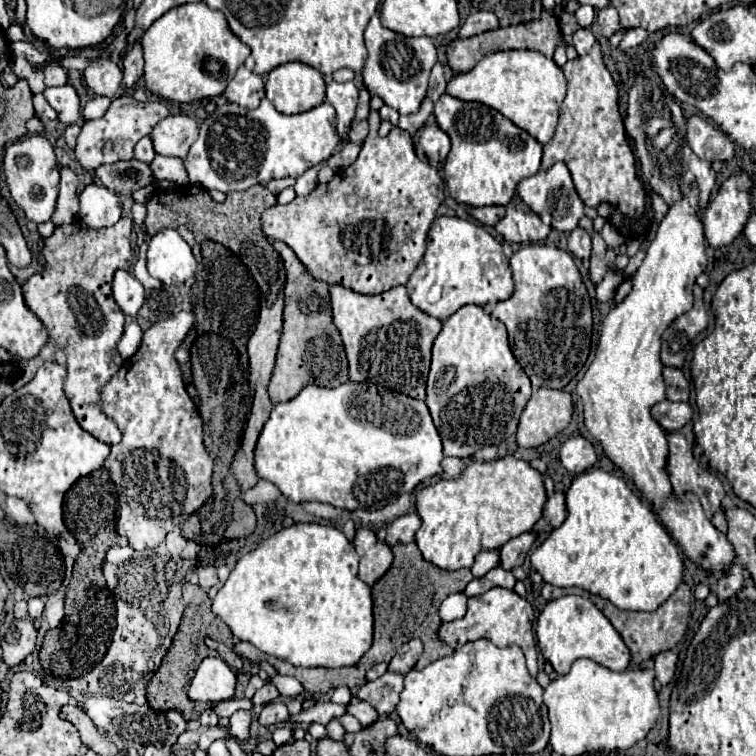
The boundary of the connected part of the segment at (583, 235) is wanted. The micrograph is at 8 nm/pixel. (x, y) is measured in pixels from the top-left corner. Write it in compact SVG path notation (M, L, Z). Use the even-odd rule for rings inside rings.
M583 229L571 231L569 251L571 251L577 259L589 259L589 257L591 257L591 237L589 237L589 233L583 231Z

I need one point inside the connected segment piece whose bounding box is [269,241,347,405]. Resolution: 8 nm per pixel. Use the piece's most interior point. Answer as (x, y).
(310, 353)

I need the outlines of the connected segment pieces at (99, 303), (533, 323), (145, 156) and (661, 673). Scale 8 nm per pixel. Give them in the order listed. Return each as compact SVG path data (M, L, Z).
M121 217L119 223L115 223L109 229L91 229L85 221L73 221L67 225L57 225L55 233L45 239L43 255L45 255L45 271L33 275L23 285L23 297L29 309L43 321L43 325L49 331L49 337L55 341L55 345L67 355L67 379L65 379L65 395L71 401L71 409L79 421L79 425L97 437L99 441L113 445L121 441L121 431L117 429L115 421L107 417L101 409L101 389L103 385L121 369L123 357L117 351L117 343L123 337L123 323L125 315L117 307L113 295L111 295L111 281L113 273L117 269L129 269L131 267L131 245L129 235L133 229L131 217Z
M539 243L515 251L509 265L515 281L513 295L495 305L485 305L485 311L507 327L513 355L531 379L533 389L563 389L585 365L591 349L591 301L581 273L567 251Z
M151 137L141 139L141 141L135 145L135 159L143 161L143 163L151 163L153 157L155 157L155 149L153 149Z
M661 651L655 657L655 673L661 685L667 685L673 679L675 663L677 663L677 655L673 651Z

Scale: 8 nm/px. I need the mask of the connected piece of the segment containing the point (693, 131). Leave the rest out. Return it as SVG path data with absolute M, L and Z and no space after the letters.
M699 115L687 119L687 141L693 153L705 161L729 161L735 151L735 143Z

